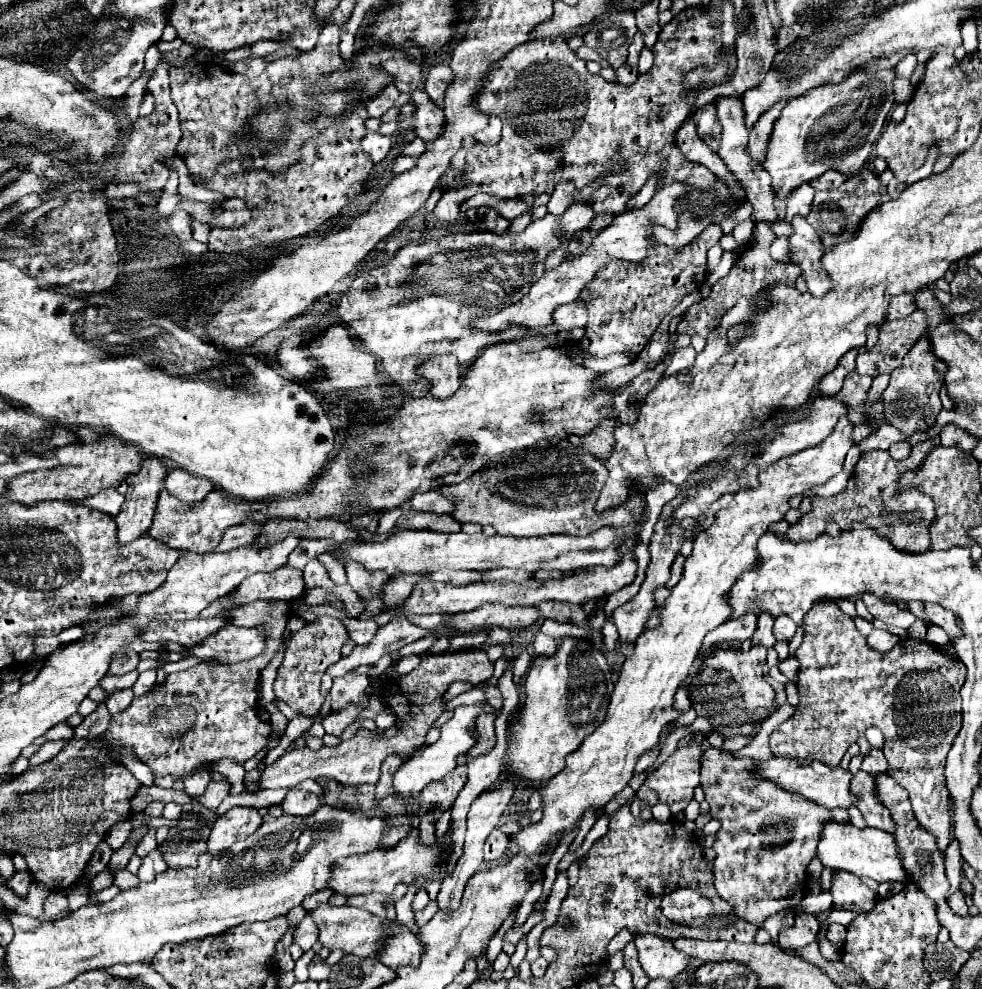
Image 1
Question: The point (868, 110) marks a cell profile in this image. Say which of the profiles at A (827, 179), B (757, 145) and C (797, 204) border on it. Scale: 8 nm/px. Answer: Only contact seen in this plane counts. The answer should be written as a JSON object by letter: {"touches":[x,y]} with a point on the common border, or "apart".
{"A":{"touches":[827,170]},"B":{"touches":[771,133]},"C":{"touches":[795,187]}}

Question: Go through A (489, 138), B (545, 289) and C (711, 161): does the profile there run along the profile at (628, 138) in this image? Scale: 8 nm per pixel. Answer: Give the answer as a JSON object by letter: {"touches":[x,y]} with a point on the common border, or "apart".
{"A":{"touches":[500,132]},"B":{"touches":[671,183]},"C":{"touches":[679,148]}}

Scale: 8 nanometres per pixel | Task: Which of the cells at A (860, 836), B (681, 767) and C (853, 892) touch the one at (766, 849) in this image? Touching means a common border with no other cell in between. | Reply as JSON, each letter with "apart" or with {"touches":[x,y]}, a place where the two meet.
{"A":{"touches":[819,834]},"B":{"touches":[699,777]},"C":"apart"}

